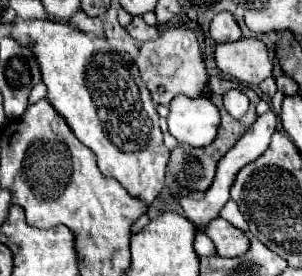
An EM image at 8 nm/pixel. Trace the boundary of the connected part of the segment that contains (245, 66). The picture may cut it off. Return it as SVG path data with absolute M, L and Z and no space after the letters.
M254 38L218 44L214 60L224 74L248 86L258 86L264 78L272 76L272 58L266 46Z

